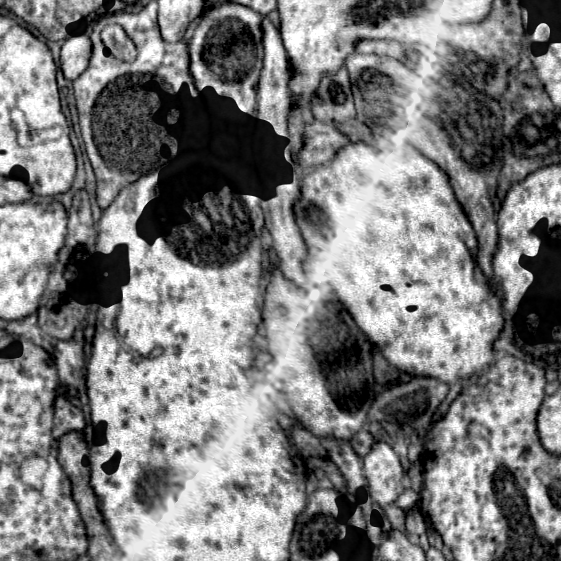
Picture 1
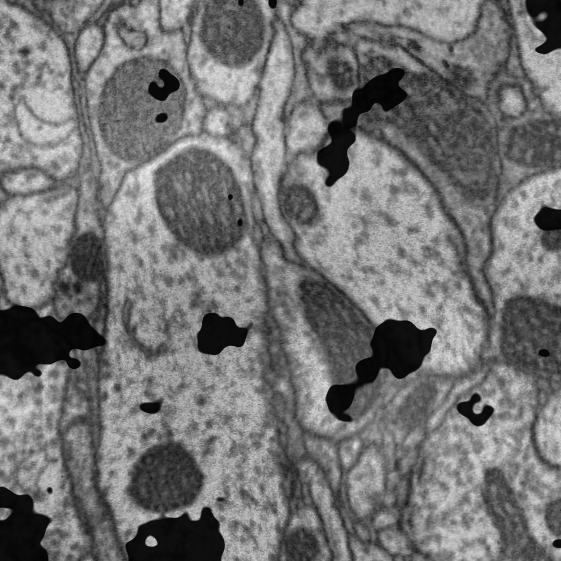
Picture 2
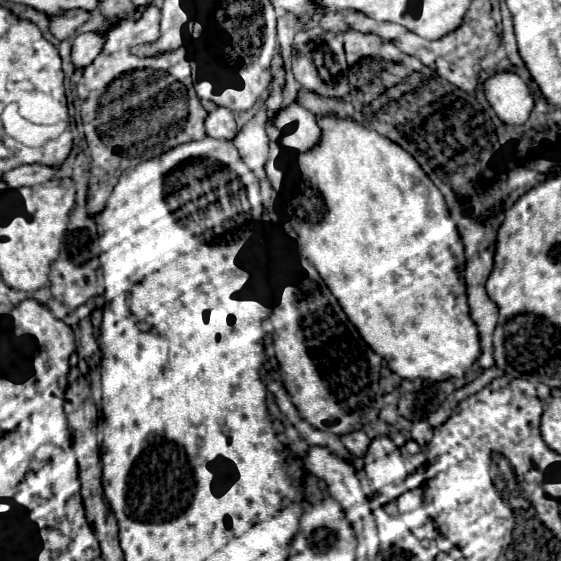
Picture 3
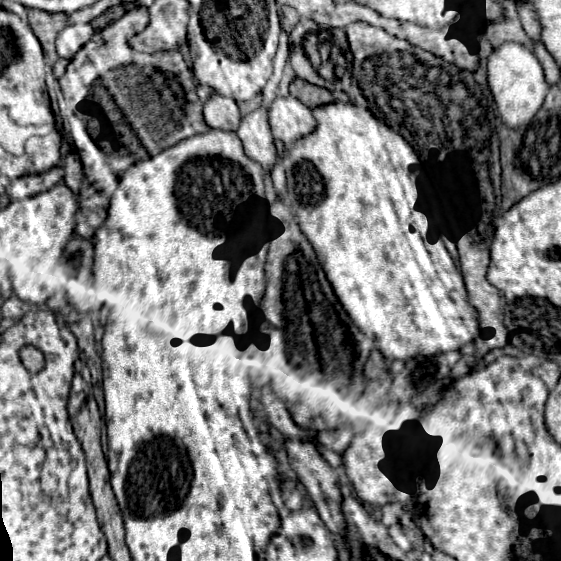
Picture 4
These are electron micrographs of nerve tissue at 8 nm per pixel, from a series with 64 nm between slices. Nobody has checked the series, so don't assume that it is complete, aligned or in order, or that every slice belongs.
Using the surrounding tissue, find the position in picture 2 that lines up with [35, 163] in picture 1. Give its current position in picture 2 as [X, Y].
[46, 154]

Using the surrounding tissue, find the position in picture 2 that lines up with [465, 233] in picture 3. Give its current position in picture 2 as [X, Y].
[458, 222]

